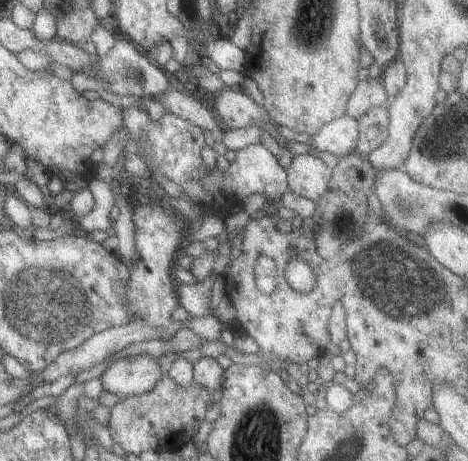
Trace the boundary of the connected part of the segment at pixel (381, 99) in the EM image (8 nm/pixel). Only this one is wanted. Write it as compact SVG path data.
M368 77L359 80L354 93L348 99L346 104L346 114L354 119L362 117L370 107L387 106L390 104L392 97L384 91L381 80Z

